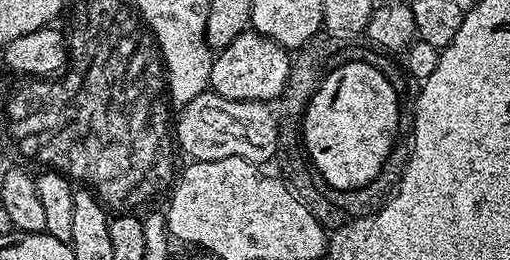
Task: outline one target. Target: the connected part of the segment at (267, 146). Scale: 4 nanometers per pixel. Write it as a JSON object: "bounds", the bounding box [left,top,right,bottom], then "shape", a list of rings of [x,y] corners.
{"bounds":[175,90,279,162],"shape":[[[207,90],[191,102],[180,105],[175,116],[175,144],[189,155],[190,161],[211,162],[223,158],[243,158],[260,162],[269,160],[279,152],[279,142],[271,142],[271,136],[263,134],[263,128],[257,128],[257,107],[260,100],[232,100],[223,98],[219,93]]]}

